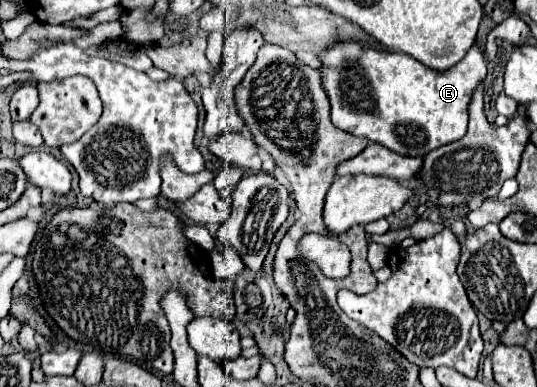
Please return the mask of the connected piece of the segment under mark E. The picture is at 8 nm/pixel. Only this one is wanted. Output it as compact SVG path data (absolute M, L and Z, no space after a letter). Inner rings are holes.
M342 42L334 44L330 50L326 50L322 56L322 74L324 74L324 88L330 96L332 106L332 122L340 126L342 130L370 138L372 142L378 142L402 156L424 156L440 146L452 144L460 140L466 134L468 128L468 106L472 100L472 94L476 86L486 76L486 58L474 44L468 54L454 64L450 70L436 72L422 62L410 58L402 52L378 52L368 44L356 44L356 42Z

